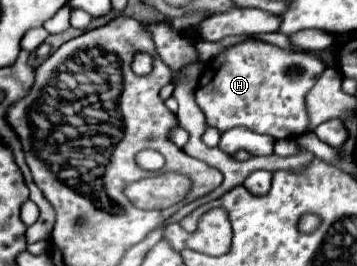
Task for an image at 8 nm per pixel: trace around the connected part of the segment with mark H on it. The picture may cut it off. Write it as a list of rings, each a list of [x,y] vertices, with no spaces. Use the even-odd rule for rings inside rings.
[[[249,38],[225,48],[221,54],[217,54],[215,58],[203,64],[203,72],[199,76],[199,84],[195,90],[195,100],[207,118],[207,126],[217,128],[221,134],[231,128],[243,126],[257,134],[267,134],[267,136],[275,134],[273,136],[275,140],[293,138],[303,134],[309,124],[309,118],[305,112],[305,94],[315,84],[315,80],[321,76],[323,70],[325,70],[325,64],[315,56],[285,52],[275,44],[263,42],[259,38]]]

